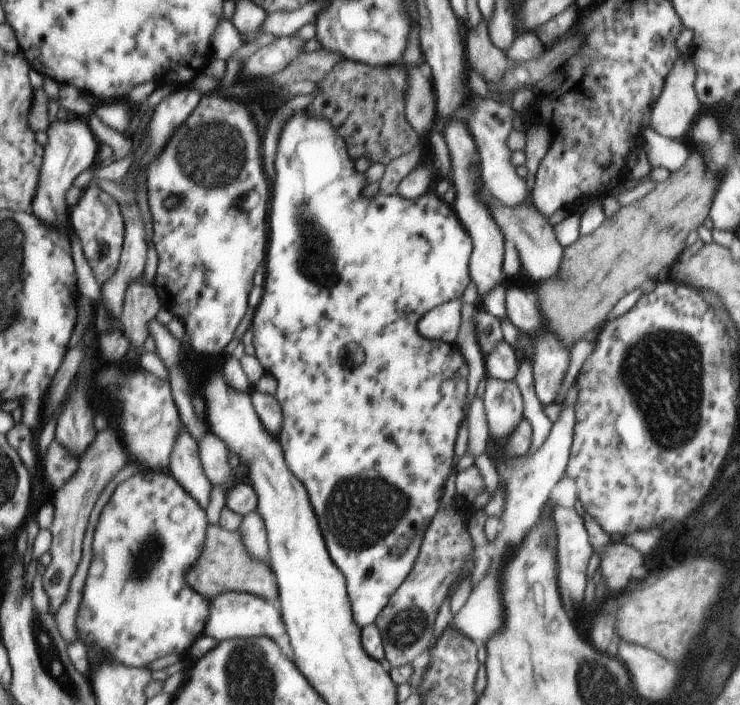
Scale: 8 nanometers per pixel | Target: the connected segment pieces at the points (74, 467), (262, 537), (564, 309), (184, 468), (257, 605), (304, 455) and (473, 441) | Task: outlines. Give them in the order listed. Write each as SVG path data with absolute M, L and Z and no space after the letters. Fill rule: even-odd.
M54 442L48 452L46 462L46 476L52 482L56 490L64 488L80 470L80 458L74 456L68 448L60 446L60 442Z
M251 512L241 522L239 530L251 555L262 562L270 562L270 542L264 518L258 512Z
M690 154L686 166L680 172L672 172L670 178L658 184L648 196L630 206L621 207L616 214L606 218L592 234L580 236L572 246L564 250L564 258L556 278L538 282L536 286L540 312L544 314L548 326L556 332L556 336L562 340L564 346L574 346L586 332L598 328L608 318L610 310L616 306L622 294L628 294L646 284L648 280L654 280L658 276L658 262L664 268L668 266L668 262L672 262L674 254L682 254L686 246L686 234L696 230L708 216L714 188L716 188L716 178L706 178L700 154ZM562 274L570 286L562 286Z
M188 428L182 430L178 436L176 448L171 458L170 472L186 487L188 492L206 509L210 506L212 496L212 482L206 476L204 463L201 459L198 440Z
M228 591L220 596L216 596L216 600L212 600L212 610L210 610L210 620L206 626L206 636L212 636L216 640L226 640L226 638L254 638L254 636L270 636L276 642L280 642L280 646L288 648L292 646L290 636L288 636L288 628L286 622L280 614L280 610L266 602L264 598L256 598L254 594L248 594L246 591Z
M306 109L297 112L284 126L276 155L276 170L271 252L268 254L268 288L254 322L256 348L266 370L279 378L277 397L285 412L285 426L280 440L284 442L284 450L288 450L288 464L293 471L296 470L296 476L308 491L312 508L320 522L322 536L328 538L328 550L332 550L332 558L336 558L336 562L340 562L340 570L348 574L348 590L352 590L352 606L356 606L356 618L360 618L360 626L366 626L375 622L392 594L410 574L430 518L435 515L440 498L444 496L442 488L454 470L452 448L464 422L469 366L466 366L458 346L424 338L416 324L432 308L451 300L462 300L463 292L471 281L468 258L471 258L472 240L464 232L454 210L450 208L448 214L446 201L442 202L431 190L413 199L407 199L398 193L378 193L372 197L362 195L362 190L367 186L366 177L357 171L341 132L326 117L310 116Z
M474 397L469 404L468 409L468 430L469 444L468 453L474 458L486 452L488 444L489 430L487 427L487 418L483 400L480 397Z

